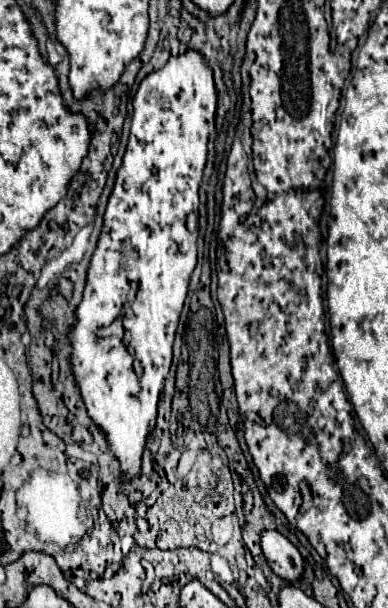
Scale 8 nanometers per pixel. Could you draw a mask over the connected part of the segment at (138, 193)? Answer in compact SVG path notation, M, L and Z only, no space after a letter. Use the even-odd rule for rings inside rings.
M192 48L184 54L170 56L164 68L142 80L132 104L134 114L130 142L106 206L98 246L90 260L84 298L76 308L78 322L68 338L74 348L74 374L88 414L96 420L96 424L100 424L100 428L104 428L112 454L120 460L126 480L140 472L140 456L156 418L156 404L172 362L172 342L178 318L184 306L190 276L196 268L198 228L190 230L188 214L198 210L200 204L198 190L206 166L212 120L216 118L218 108L218 90L208 60ZM118 316L122 316L124 336L98 338L98 328L110 326Z

